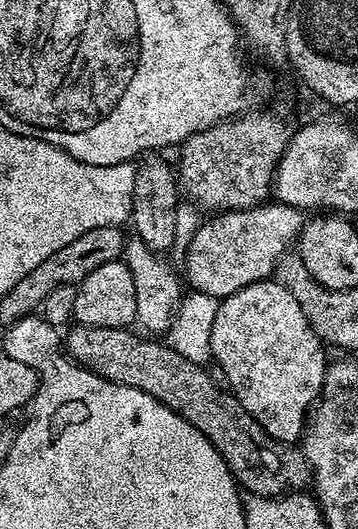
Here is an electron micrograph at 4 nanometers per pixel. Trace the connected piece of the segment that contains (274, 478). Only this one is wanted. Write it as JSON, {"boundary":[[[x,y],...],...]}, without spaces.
{"boundary":[[[75,324],[66,331],[65,350],[80,366],[86,366],[94,374],[137,388],[189,420],[189,424],[200,430],[215,445],[217,452],[221,452],[235,481],[248,495],[277,498],[288,492],[302,491],[306,487],[303,485],[311,482],[311,465],[305,460],[302,449],[270,438],[261,424],[241,408],[230,389],[219,387],[202,365],[186,359],[166,341],[133,331],[131,328],[93,328]]]}

